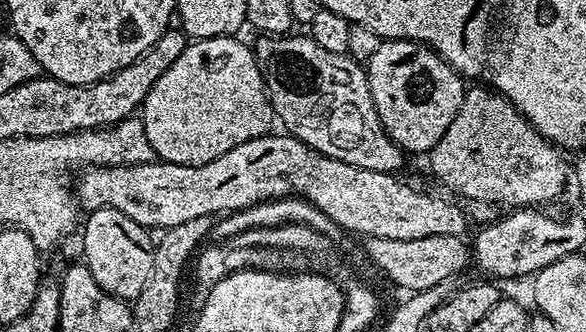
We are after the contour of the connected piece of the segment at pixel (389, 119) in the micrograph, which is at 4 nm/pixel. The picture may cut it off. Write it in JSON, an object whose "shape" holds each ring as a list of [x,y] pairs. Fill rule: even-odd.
{"shape":[[[405,38],[382,41],[379,52],[375,52],[375,56],[371,56],[371,60],[367,63],[367,73],[371,100],[375,104],[382,124],[385,125],[389,139],[410,155],[413,153],[425,156],[432,152],[435,144],[439,144],[443,132],[447,132],[447,128],[451,128],[451,120],[455,120],[465,99],[467,86],[461,75],[452,70],[446,62],[437,66],[437,62],[433,62],[433,58],[429,58],[429,51],[421,54],[420,42],[409,42]]]}

